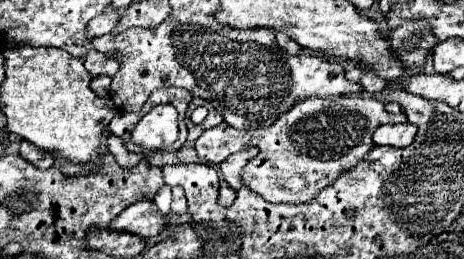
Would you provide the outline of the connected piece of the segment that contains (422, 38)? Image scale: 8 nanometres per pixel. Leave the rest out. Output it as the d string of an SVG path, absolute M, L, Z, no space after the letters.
M408 21L398 29L388 33L392 49L398 59L406 65L408 71L420 71L428 53L436 45L434 33L428 27L428 21Z

